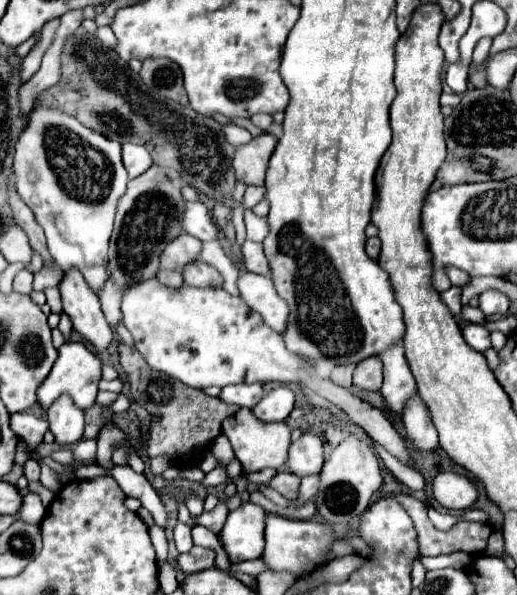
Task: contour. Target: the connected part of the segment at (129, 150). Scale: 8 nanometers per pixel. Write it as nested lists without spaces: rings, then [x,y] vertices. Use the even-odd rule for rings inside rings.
[[[124,143],[122,145],[122,161],[124,161],[124,167],[126,167],[130,177],[138,177],[146,169],[152,167],[152,157],[146,151],[146,147],[134,145],[134,143]]]

